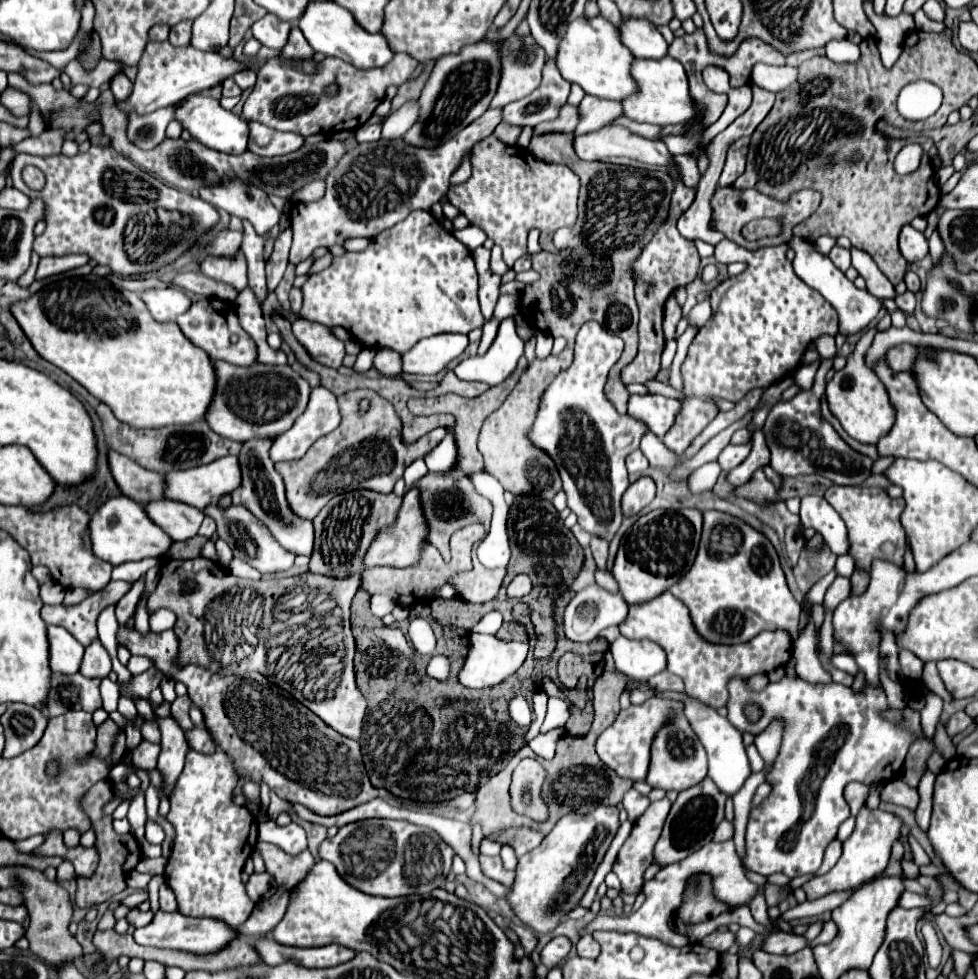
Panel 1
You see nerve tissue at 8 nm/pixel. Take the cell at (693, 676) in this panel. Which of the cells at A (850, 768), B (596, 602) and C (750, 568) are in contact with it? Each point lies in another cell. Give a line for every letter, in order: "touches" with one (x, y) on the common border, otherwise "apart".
A: touches (727, 688)
B: touches (626, 615)
C: touches (718, 643)

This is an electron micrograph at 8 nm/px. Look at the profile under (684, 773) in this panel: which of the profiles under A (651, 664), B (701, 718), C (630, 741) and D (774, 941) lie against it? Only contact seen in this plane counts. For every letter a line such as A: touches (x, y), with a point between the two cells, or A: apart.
A: apart
B: touches (699, 741)
C: touches (653, 739)
D: apart

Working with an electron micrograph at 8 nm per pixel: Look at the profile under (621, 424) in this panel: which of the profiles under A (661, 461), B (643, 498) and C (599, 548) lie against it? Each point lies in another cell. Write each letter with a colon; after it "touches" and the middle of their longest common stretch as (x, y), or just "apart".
A: touches (641, 439)
B: touches (621, 498)
C: touches (601, 537)

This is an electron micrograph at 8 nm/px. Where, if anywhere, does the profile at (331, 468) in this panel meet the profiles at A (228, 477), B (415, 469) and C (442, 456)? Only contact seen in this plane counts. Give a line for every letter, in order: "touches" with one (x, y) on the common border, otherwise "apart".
A: apart
B: touches (409, 465)
C: touches (436, 445)

